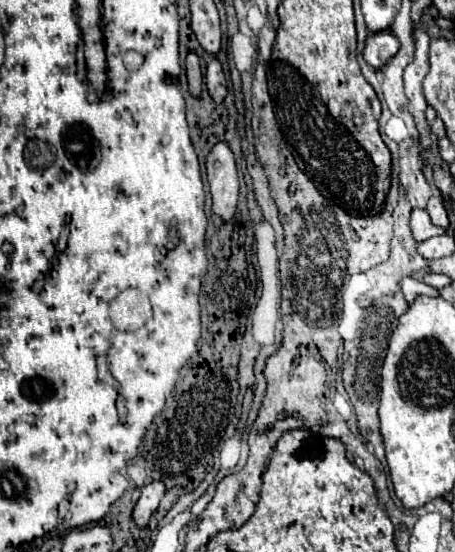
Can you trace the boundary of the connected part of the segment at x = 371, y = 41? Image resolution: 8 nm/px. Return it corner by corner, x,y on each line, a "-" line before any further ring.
381,31
381,33
373,33
367,37
367,43
365,43
365,51
363,51
363,57
365,61
379,69
379,67
385,67
389,63
389,59
399,51
399,43
397,43
397,37
391,35
389,31

